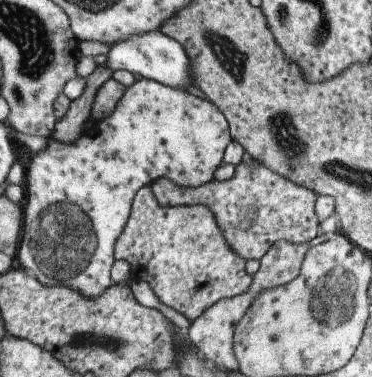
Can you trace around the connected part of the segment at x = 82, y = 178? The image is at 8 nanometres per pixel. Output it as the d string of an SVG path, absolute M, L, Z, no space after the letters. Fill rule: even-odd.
M148 78L138 79L130 87L125 89L124 95L118 100L114 111L101 120L96 121L91 130L82 132L73 142L61 142L54 137L48 138L46 148L33 153L33 157L25 172L26 183L28 183L28 201L23 211L23 226L17 249L18 263L26 274L33 275L45 286L61 285L77 291L87 298L95 298L104 293L105 288L114 285L111 278L111 267L116 261L113 251L117 239L128 221L132 202L136 192L144 186L150 186L153 181L160 178L168 178L180 188L197 188L212 181L215 171L223 162L223 153L232 141L229 134L229 123L226 116L209 99L202 99L192 95L181 88L165 86Z

